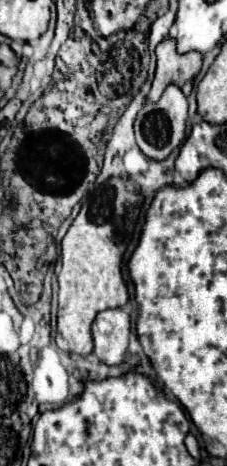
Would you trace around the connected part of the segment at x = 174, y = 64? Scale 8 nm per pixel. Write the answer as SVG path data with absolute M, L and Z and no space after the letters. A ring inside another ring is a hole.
M167 37L157 47L157 71L147 99L163 95L163 81L191 81L199 73L199 69L201 55L195 51L179 55L175 41Z

